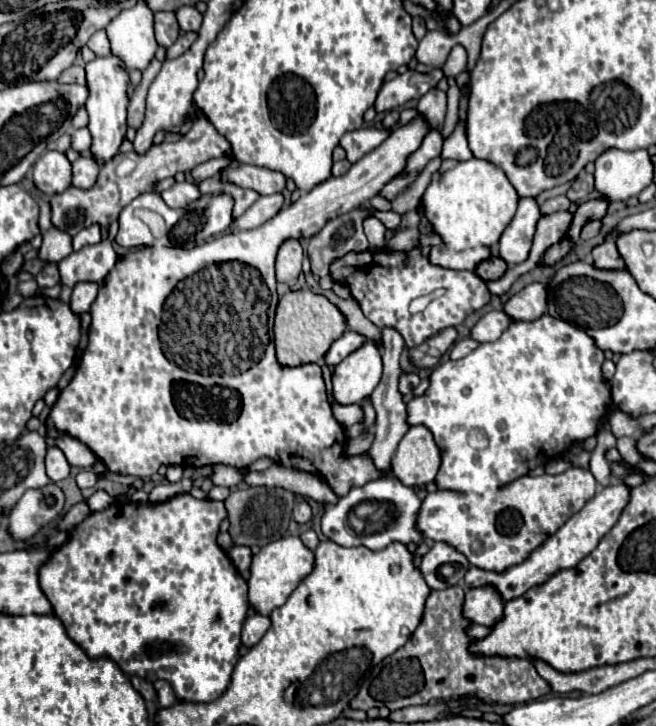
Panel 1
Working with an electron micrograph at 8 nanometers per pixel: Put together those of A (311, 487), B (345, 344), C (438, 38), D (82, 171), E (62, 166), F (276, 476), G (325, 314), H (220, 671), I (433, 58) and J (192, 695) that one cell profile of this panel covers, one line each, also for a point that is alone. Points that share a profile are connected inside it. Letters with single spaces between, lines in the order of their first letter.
A F
B
C I
D
E
G
H J

